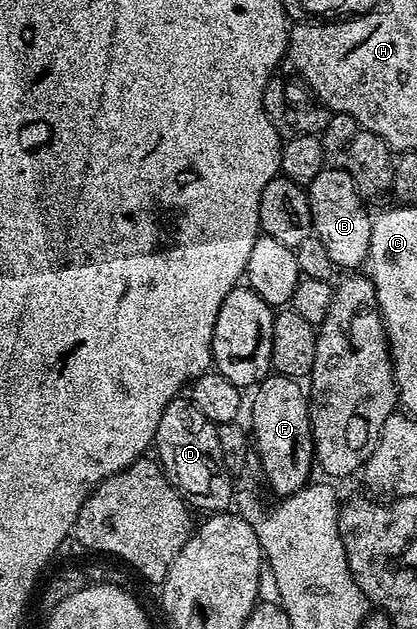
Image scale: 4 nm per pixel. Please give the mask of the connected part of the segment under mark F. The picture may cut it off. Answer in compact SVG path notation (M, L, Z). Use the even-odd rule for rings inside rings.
M280 375L266 377L255 392L251 437L261 460L261 473L278 498L290 497L302 485L310 484L309 472L315 469L309 398L300 380Z

